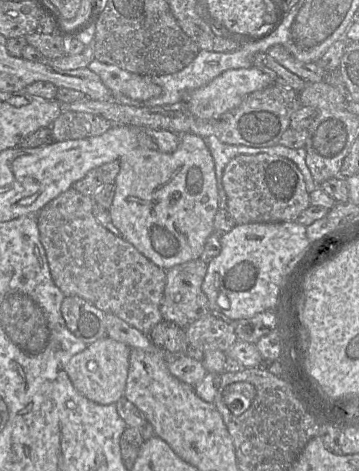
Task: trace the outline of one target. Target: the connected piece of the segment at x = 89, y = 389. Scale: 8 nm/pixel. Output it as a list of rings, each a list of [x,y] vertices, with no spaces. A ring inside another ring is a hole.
[[[104,337],[73,356],[65,370],[75,389],[87,399],[99,405],[116,404],[124,397],[130,352],[126,344]]]

